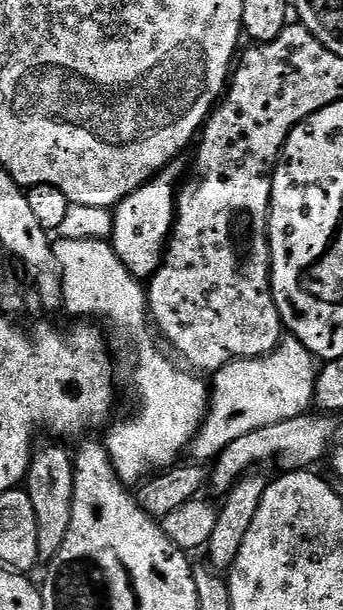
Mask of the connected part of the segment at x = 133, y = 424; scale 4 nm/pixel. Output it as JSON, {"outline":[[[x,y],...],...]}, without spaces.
{"outline":[[[58,238],[52,242],[52,247],[62,273],[64,310],[77,315],[75,317],[79,319],[94,319],[93,317],[110,319],[120,337],[133,343],[138,354],[133,381],[140,396],[140,413],[119,421],[114,420],[106,428],[107,437],[103,439],[104,447],[109,453],[118,479],[128,487],[136,486],[147,478],[174,466],[180,460],[179,455],[194,437],[191,451],[195,455],[192,456],[199,461],[211,461],[229,444],[237,441],[237,437],[245,437],[245,433],[253,433],[253,429],[265,429],[265,425],[277,425],[281,421],[289,421],[298,415],[306,415],[312,410],[315,401],[317,360],[305,349],[305,345],[301,345],[301,341],[297,341],[294,337],[284,338],[279,346],[267,355],[259,355],[255,359],[234,359],[232,363],[226,363],[221,370],[214,372],[215,384],[211,387],[211,408],[208,409],[209,391],[201,380],[204,378],[195,376],[184,368],[179,369],[163,355],[157,343],[159,342],[158,328],[150,318],[146,288],[140,280],[128,273],[110,242],[102,239]]]}

